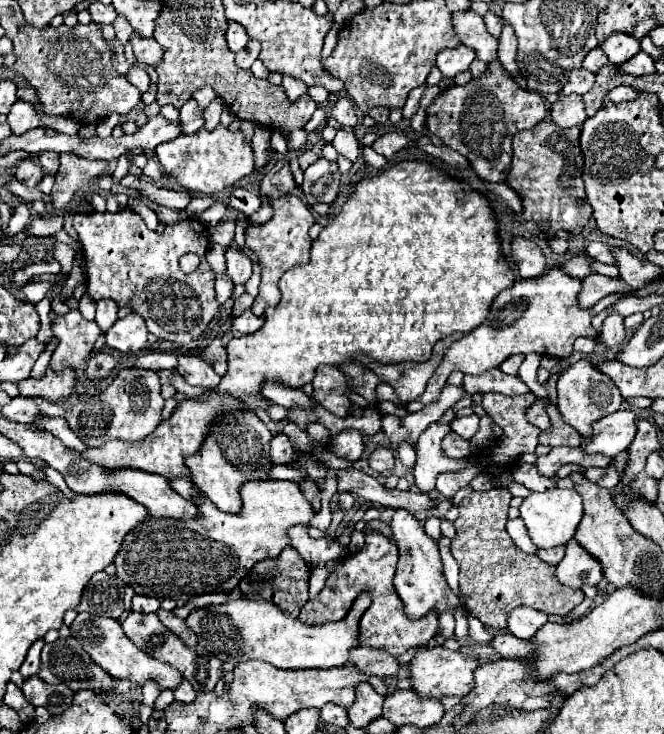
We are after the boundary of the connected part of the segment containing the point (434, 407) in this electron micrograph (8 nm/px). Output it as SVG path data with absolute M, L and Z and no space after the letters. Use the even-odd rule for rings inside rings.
M446 386L440 394L440 398L434 404L428 404L424 410L416 414L406 414L404 418L398 418L394 414L384 416L382 420L382 430L386 434L388 446L392 450L398 450L400 442L408 442L410 446L416 444L418 436L432 424L436 422L448 408L452 408L454 402L458 402L464 396L462 386Z

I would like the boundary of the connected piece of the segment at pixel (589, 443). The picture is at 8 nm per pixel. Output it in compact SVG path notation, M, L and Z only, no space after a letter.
M618 410L614 414L604 416L604 420L596 422L594 436L582 442L584 454L602 454L614 458L622 450L626 450L636 436L636 414L632 410Z

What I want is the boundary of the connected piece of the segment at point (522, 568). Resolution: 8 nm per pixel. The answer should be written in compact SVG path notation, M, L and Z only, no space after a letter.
M490 488L486 492L472 492L470 496L466 496L458 504L460 516L454 522L456 536L452 538L452 544L450 544L450 552L456 558L456 562L460 564L460 592L462 592L462 598L464 598L470 614L476 616L486 628L494 628L494 630L508 628L508 612L512 612L512 608L530 606L544 614L564 616L584 600L582 590L572 590L556 580L556 566L544 564L536 554L534 556L524 554L510 540L510 536L506 532L510 500L512 500L512 494L506 488Z

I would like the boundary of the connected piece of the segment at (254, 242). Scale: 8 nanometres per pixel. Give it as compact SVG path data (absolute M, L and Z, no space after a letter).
M284 194L278 200L272 200L270 204L272 204L272 210L274 210L272 218L264 224L250 222L248 228L244 230L246 246L258 256L260 266L262 266L260 292L258 292L254 304L252 304L252 312L256 316L262 316L268 306L276 306L280 302L280 290L278 290L280 276L294 266L308 264L308 260L310 260L312 238L308 236L308 230L314 224L314 216L312 216L310 208L294 194Z

